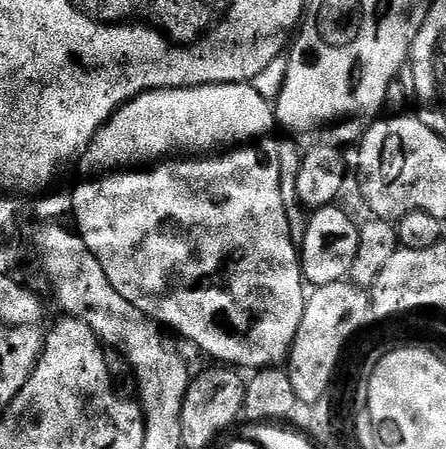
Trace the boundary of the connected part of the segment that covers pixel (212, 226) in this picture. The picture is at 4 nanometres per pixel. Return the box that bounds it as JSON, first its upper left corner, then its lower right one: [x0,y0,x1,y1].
[71,83,308,371]

